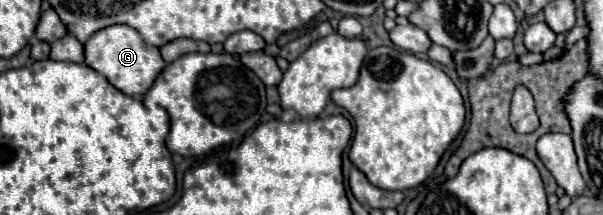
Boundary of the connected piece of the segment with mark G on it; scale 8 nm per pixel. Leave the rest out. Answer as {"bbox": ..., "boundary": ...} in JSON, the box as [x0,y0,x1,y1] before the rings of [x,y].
{"bbox":[84,26,166,98],"boundary":[[[108,26],[94,32],[84,44],[84,56],[86,64],[90,68],[96,68],[96,72],[100,72],[102,76],[106,76],[106,80],[112,86],[136,98],[140,98],[152,86],[152,80],[156,80],[156,76],[166,66],[160,56],[160,50],[156,46],[146,44],[142,36],[130,26]]]}

